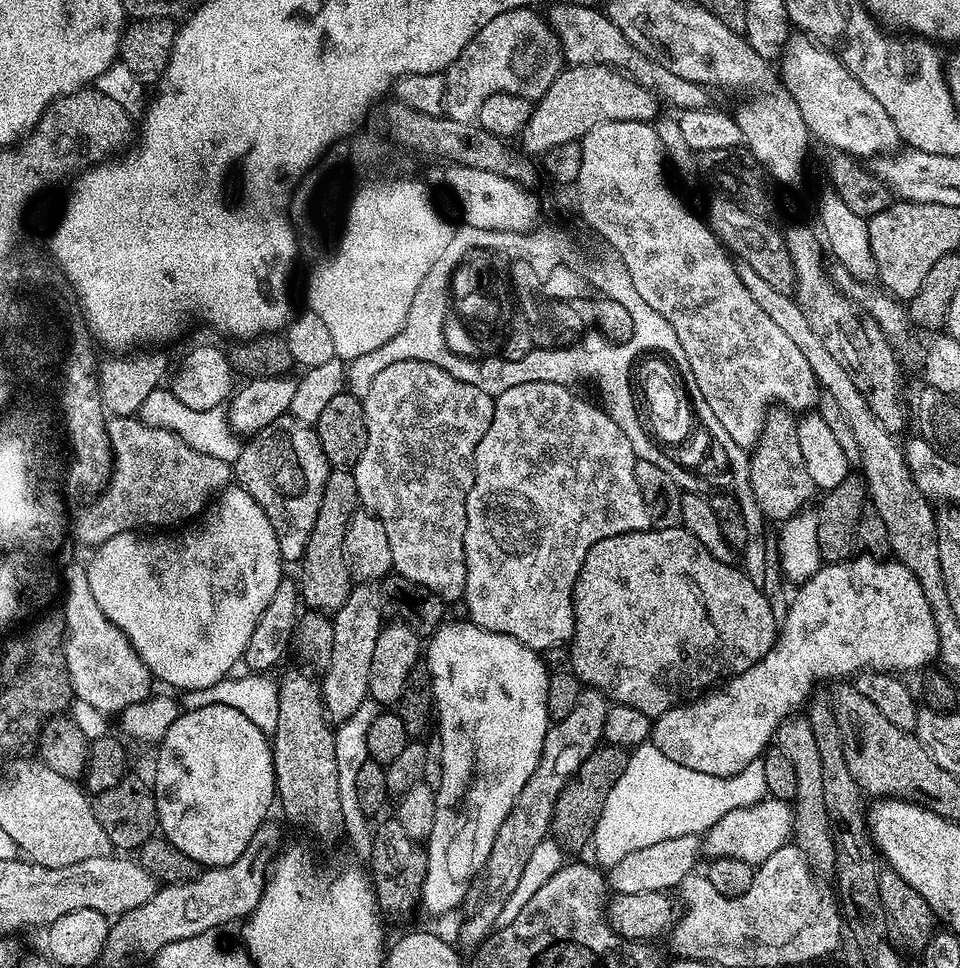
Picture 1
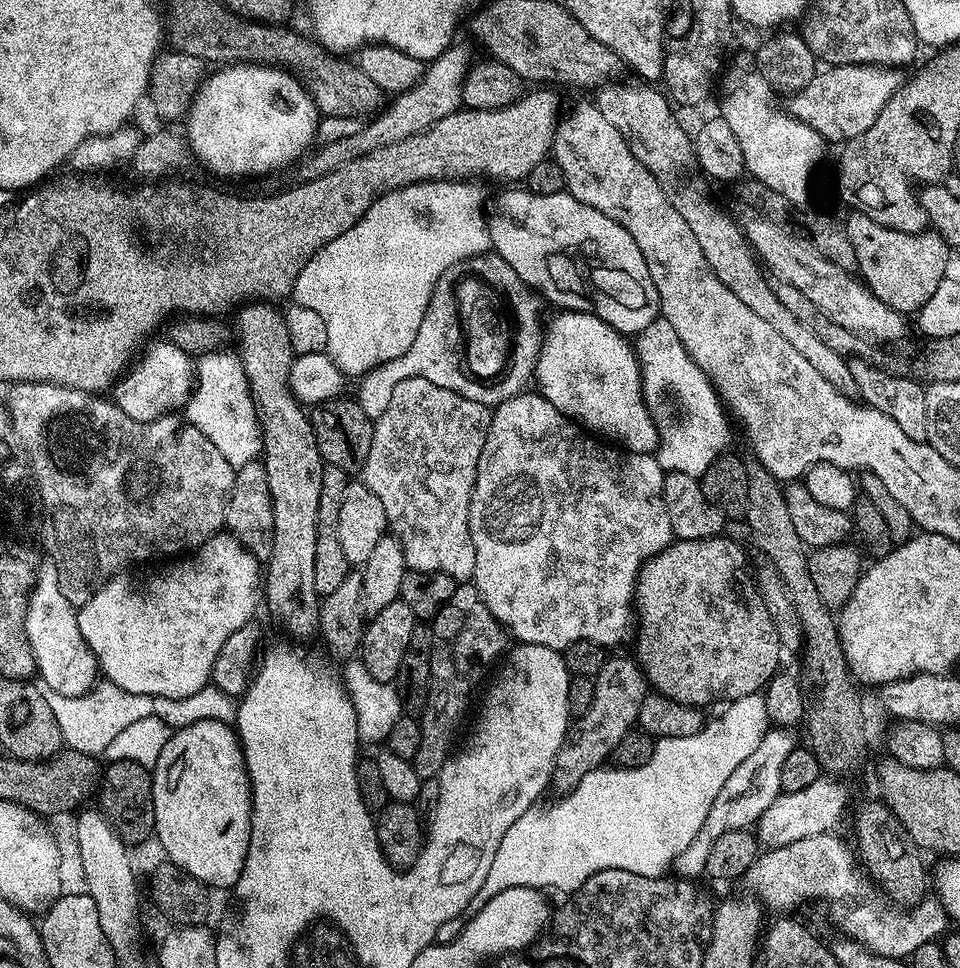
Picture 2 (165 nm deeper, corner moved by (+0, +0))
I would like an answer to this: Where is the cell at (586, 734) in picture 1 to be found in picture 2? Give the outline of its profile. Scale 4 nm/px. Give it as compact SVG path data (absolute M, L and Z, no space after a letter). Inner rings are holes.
M609 655L594 679L594 702L590 702L590 710L586 710L586 714L569 727L556 755L550 785L553 793L573 792L588 772L595 772L611 757L618 742L637 727L638 706L642 706L642 698L650 692L650 685L640 666L624 656Z

